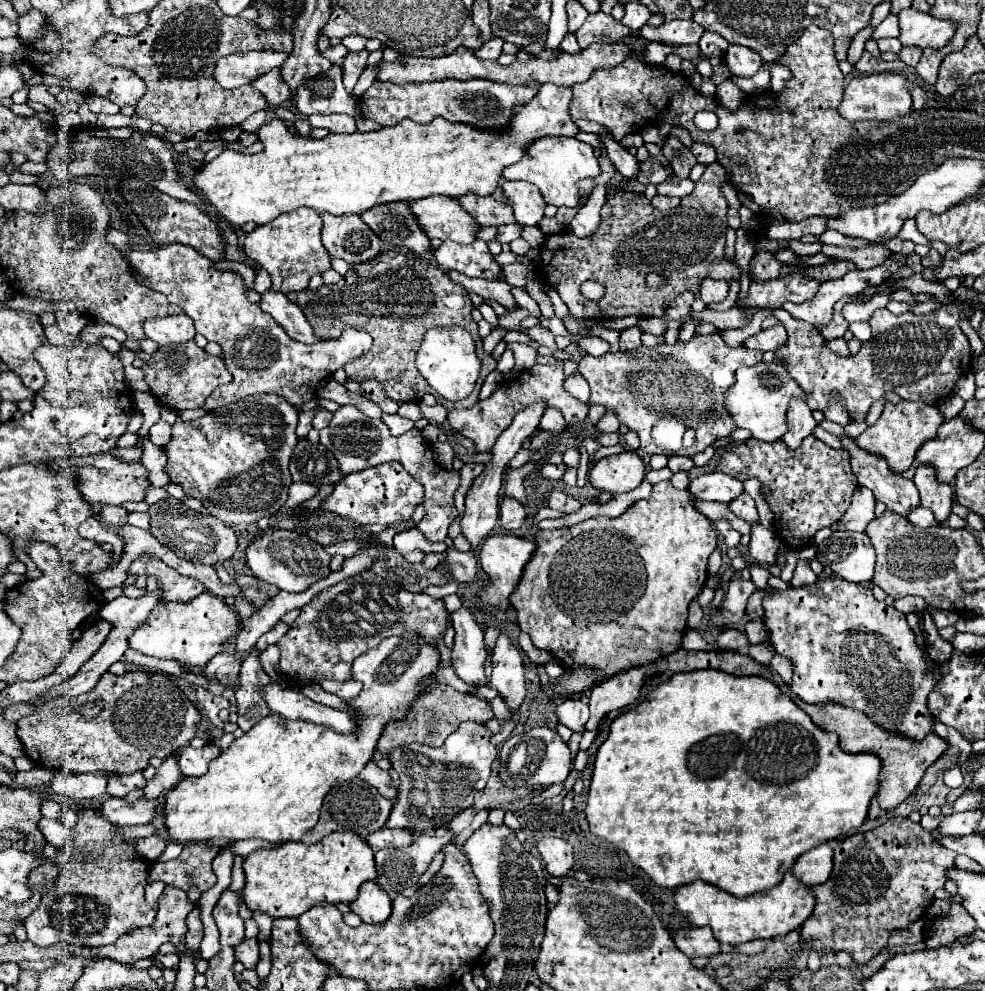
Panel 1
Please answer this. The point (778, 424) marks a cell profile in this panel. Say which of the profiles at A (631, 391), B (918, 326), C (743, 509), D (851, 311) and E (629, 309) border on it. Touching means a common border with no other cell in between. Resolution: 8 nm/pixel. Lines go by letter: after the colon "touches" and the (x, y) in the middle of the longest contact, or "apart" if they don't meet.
A: touches (729, 387)
B: touches (795, 381)
C: apart
D: apart
E: apart

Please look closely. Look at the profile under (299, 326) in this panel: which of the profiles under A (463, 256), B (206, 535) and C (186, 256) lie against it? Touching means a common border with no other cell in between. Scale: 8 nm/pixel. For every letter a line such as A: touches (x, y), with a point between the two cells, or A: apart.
A: apart
B: apart
C: touches (284, 329)

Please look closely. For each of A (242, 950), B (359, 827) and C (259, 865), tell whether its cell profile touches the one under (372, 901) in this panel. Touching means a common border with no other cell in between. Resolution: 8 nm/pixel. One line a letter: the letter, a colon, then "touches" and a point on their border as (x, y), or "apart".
A: apart
B: apart
C: touches (358, 889)

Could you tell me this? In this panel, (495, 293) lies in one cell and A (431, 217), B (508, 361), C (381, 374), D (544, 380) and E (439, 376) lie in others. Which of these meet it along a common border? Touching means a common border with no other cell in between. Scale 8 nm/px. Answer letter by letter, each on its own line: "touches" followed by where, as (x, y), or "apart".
A: apart
B: apart
C: touches (456, 284)
D: apart
E: apart

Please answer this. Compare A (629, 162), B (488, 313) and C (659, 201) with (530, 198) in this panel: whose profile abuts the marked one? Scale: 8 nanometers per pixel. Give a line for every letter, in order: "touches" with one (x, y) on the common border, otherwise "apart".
A: apart
B: apart
C: apart

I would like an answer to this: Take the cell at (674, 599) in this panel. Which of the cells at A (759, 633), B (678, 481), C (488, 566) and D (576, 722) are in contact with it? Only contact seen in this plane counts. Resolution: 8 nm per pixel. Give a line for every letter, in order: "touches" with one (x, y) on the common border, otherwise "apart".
A: apart
B: touches (676, 487)
C: touches (522, 572)
D: touches (572, 694)

